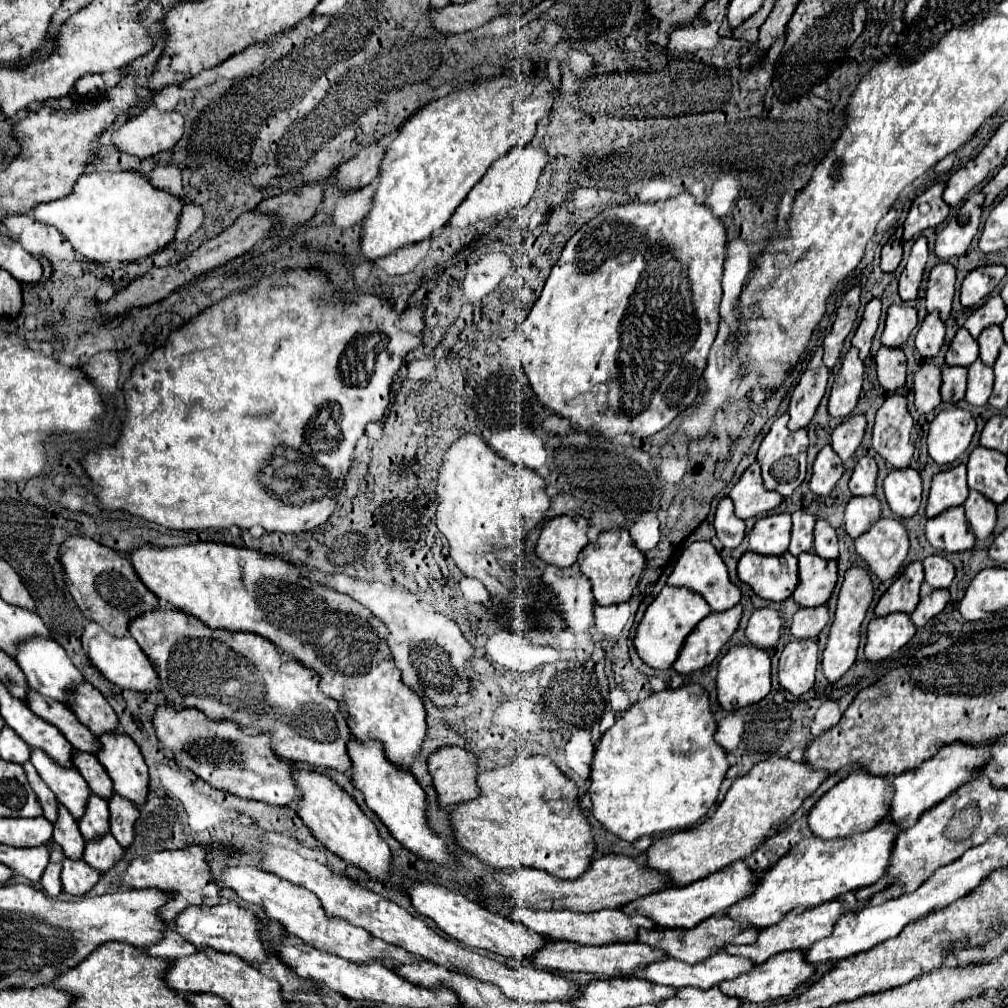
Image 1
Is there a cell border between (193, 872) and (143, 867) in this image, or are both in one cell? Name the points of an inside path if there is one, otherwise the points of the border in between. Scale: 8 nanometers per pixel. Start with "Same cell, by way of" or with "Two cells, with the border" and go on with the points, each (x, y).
Same cell, by way of (184, 877)

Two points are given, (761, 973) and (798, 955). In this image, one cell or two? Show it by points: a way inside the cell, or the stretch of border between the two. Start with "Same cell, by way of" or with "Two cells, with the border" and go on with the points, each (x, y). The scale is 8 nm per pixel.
Same cell, by way of (775, 972)

